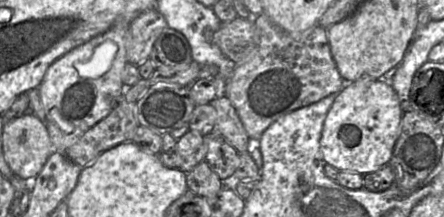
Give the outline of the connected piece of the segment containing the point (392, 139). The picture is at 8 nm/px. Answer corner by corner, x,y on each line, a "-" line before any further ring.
361,79
342,88
327,113
320,138
326,164
339,172
366,175
389,164
401,131
405,111
391,83
381,79

